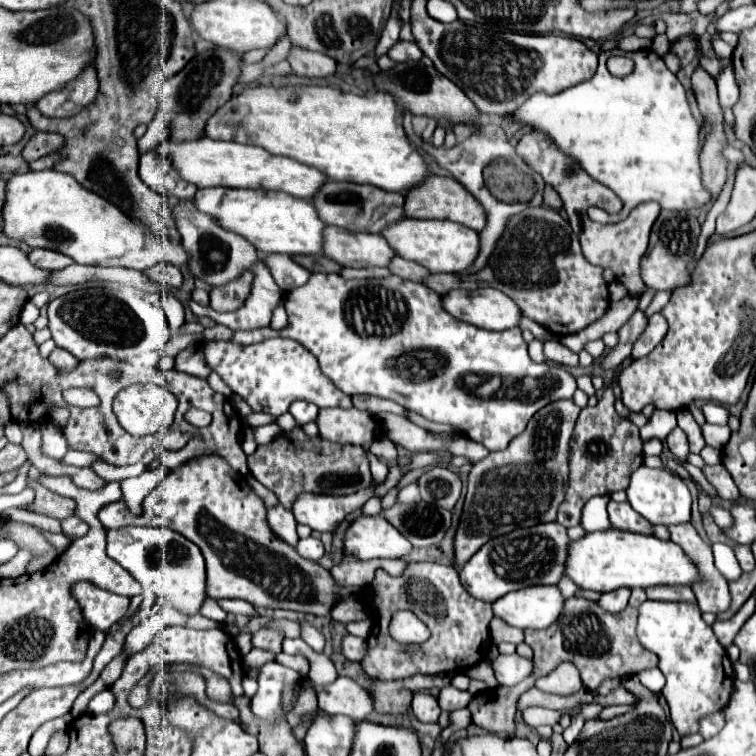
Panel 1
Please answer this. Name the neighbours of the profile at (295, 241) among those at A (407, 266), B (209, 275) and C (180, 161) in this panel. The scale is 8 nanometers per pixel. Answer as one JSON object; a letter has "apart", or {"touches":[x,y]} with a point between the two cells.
{"A":"apart","B":{"touches":[226,228]},"C":{"touches":[258,188]}}

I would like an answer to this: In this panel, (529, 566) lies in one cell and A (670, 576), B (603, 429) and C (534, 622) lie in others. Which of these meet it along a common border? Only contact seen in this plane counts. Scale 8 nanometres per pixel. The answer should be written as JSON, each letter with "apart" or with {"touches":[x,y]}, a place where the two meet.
{"A":{"touches":[567,559]},"B":{"touches":[561,524]},"C":{"touches":[523,588]}}

